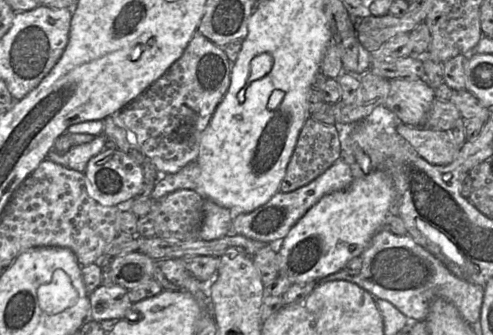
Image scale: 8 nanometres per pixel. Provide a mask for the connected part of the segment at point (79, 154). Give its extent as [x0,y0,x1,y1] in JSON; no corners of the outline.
[46,133,106,172]

